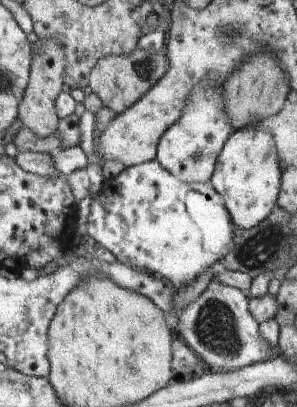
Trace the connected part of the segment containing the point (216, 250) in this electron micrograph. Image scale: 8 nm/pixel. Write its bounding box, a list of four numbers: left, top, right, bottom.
[87,159,235,288]

